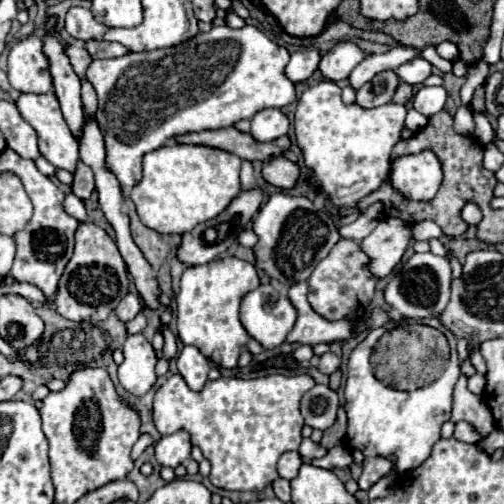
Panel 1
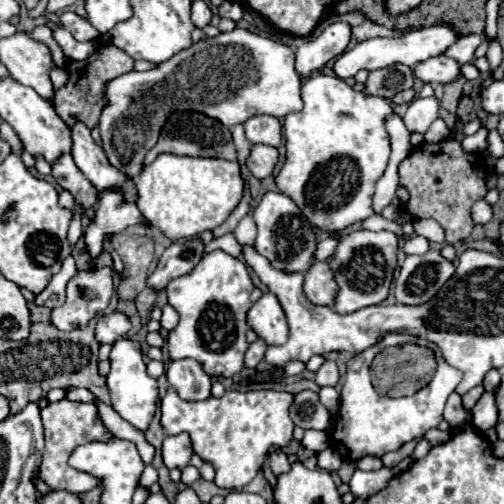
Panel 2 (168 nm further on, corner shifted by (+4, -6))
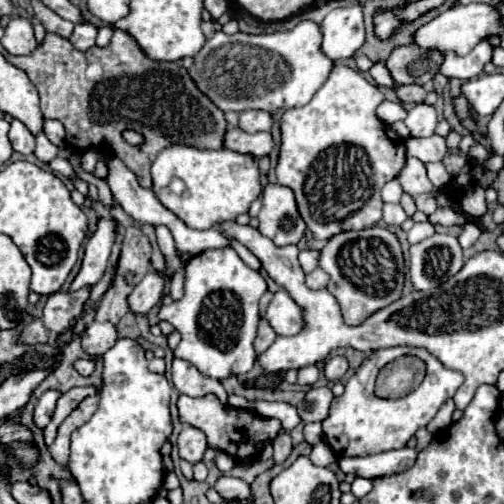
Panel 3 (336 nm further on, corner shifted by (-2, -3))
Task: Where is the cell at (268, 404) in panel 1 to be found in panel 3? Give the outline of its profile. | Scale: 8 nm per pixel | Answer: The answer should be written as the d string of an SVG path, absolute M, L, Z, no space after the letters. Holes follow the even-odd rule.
M181 395L177 401L179 407L179 419L181 423L193 425L201 429L207 435L207 441L211 447L217 447L225 453L229 453L235 461L247 461L255 457L267 439L275 439L275 435L281 431L281 423L277 419L263 419L251 409L225 409L215 395L203 395L203 397L189 397ZM247 439L253 439L253 443L247 443Z

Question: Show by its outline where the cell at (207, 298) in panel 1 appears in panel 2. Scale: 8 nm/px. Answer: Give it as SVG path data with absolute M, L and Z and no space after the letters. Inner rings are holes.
M223 250L209 252L197 264L197 270L193 270L193 274L187 274L187 276L181 276L181 278L175 278L173 282L169 282L165 292L169 296L169 304L179 314L179 324L169 332L171 360L193 358L203 366L203 370L209 376L233 376L233 374L241 372L243 370L243 354L249 346L245 340L245 334L249 330L249 326L245 322L245 314L251 306L251 300L249 300L251 290L253 290L253 282L247 272L247 266Z

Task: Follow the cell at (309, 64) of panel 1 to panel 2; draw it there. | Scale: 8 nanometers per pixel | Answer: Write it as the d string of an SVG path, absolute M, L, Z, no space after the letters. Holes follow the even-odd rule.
M345 22L331 24L319 38L305 42L295 52L295 70L301 78L309 78L321 70L329 60L337 58L349 44L351 28Z

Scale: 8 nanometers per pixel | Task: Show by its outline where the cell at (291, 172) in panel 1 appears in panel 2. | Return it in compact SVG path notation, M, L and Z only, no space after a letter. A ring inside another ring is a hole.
M253 146L251 156L247 160L247 168L257 180L263 180L263 178L271 176L277 160L279 160L279 154L277 154L275 148L271 148L271 146Z

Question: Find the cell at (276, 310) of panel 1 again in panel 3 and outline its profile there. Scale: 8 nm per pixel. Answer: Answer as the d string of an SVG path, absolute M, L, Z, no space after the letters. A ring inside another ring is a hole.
M279 289L273 295L265 317L277 335L297 335L305 325L303 309L291 299L285 289Z

